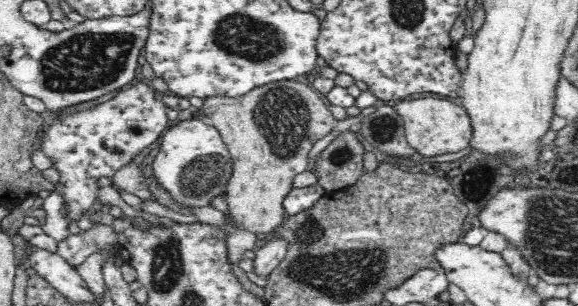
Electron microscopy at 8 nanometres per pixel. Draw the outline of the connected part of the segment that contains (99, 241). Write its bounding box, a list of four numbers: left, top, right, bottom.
[56,224,117,267]

